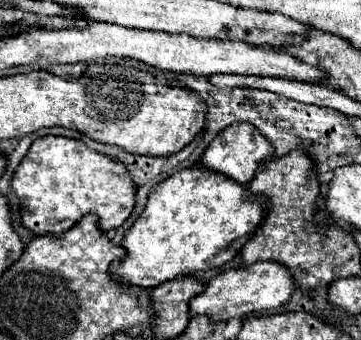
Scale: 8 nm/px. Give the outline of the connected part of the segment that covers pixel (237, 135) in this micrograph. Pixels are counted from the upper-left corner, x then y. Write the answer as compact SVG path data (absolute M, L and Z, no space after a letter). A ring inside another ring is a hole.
M237 123L229 129L221 131L221 135L217 135L217 139L213 139L213 143L203 153L201 163L207 169L223 173L223 175L235 179L241 185L247 185L253 179L255 169L259 167L259 163L263 159L273 159L273 157L275 157L273 145L251 123Z

